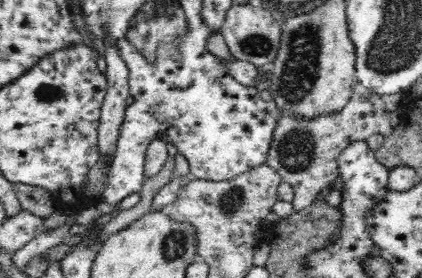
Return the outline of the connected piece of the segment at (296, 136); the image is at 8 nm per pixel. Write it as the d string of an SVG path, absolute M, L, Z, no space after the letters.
M358 83L352 87L347 105L335 115L302 119L292 113L281 113L265 163L279 173L283 183L293 186L292 214L309 207L321 190L339 178L338 157L343 149L353 142L366 141L375 133L387 137L400 123L399 111L388 111L379 94Z

